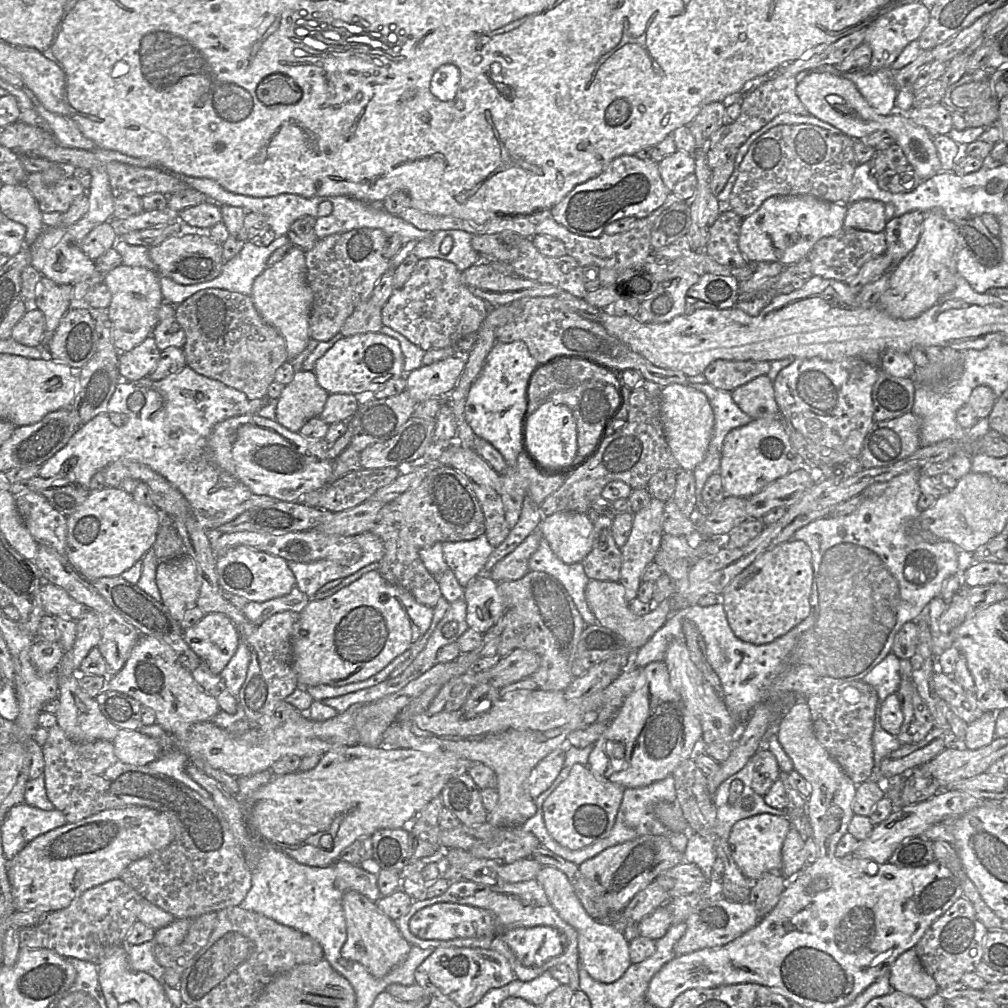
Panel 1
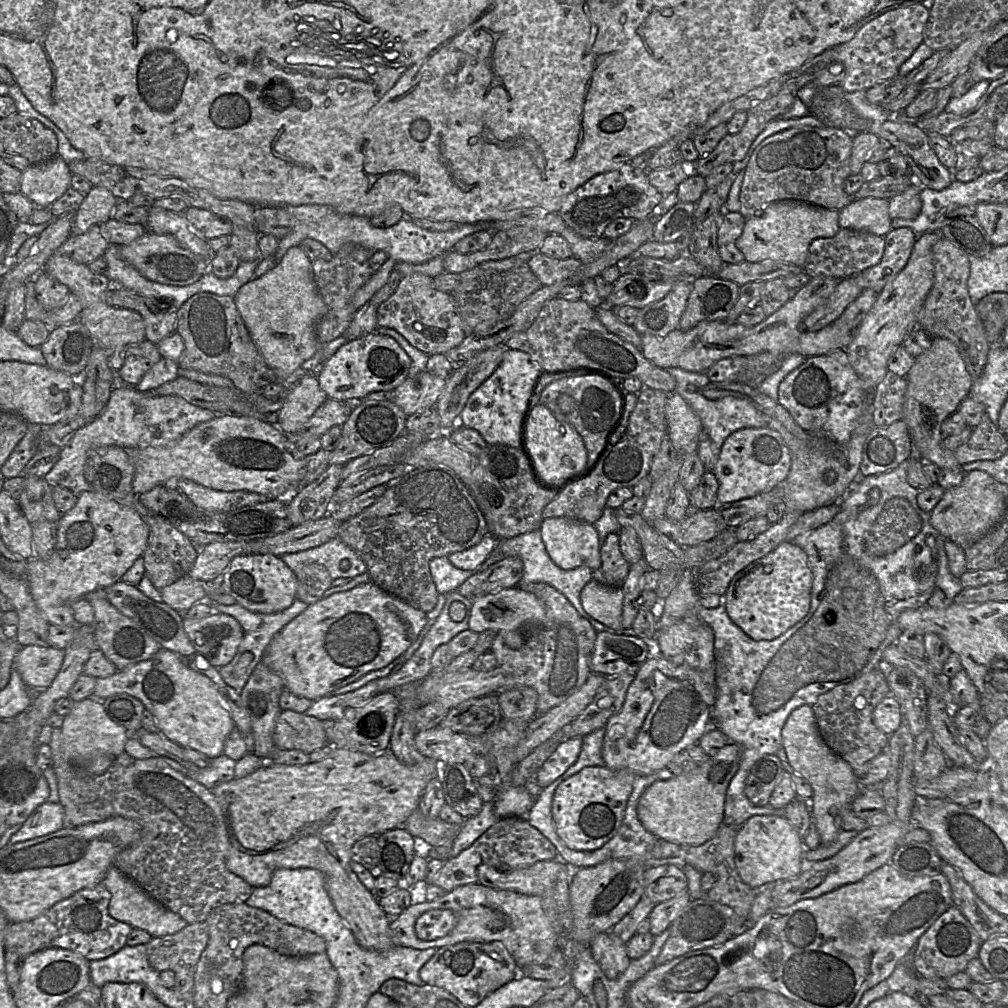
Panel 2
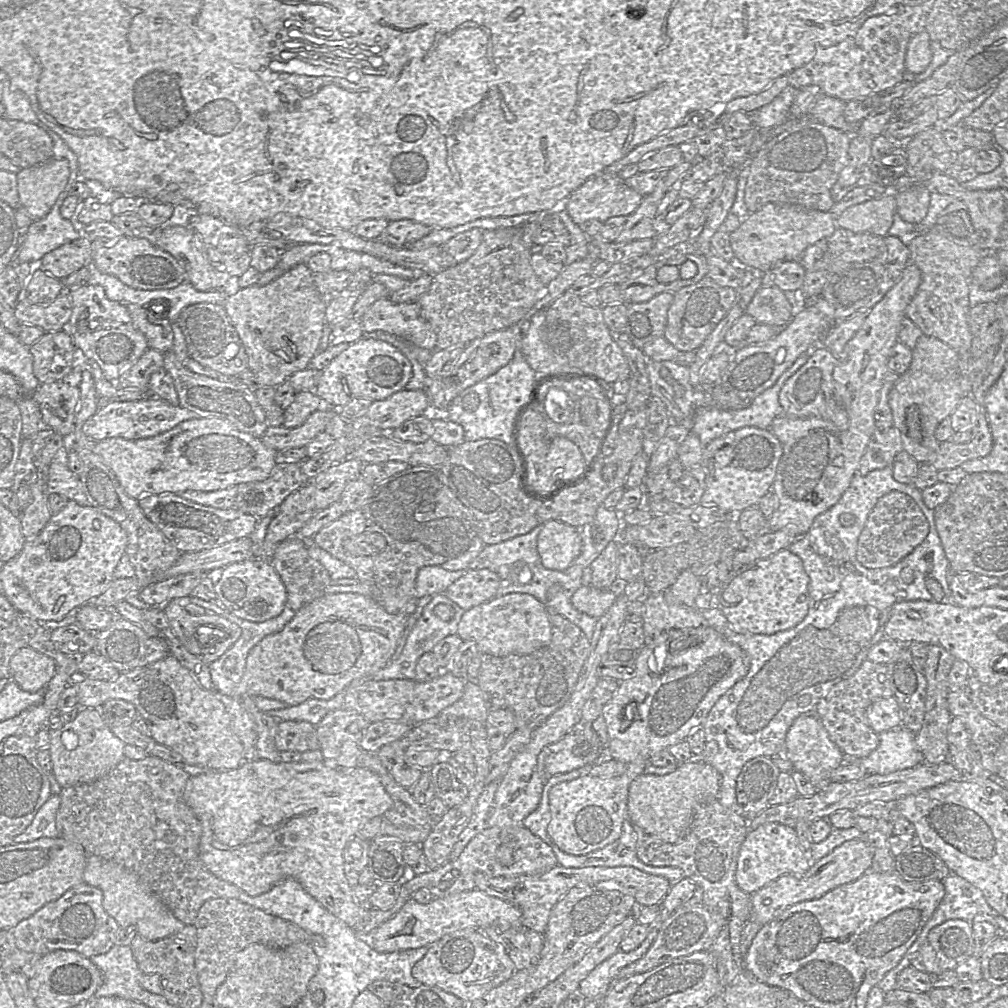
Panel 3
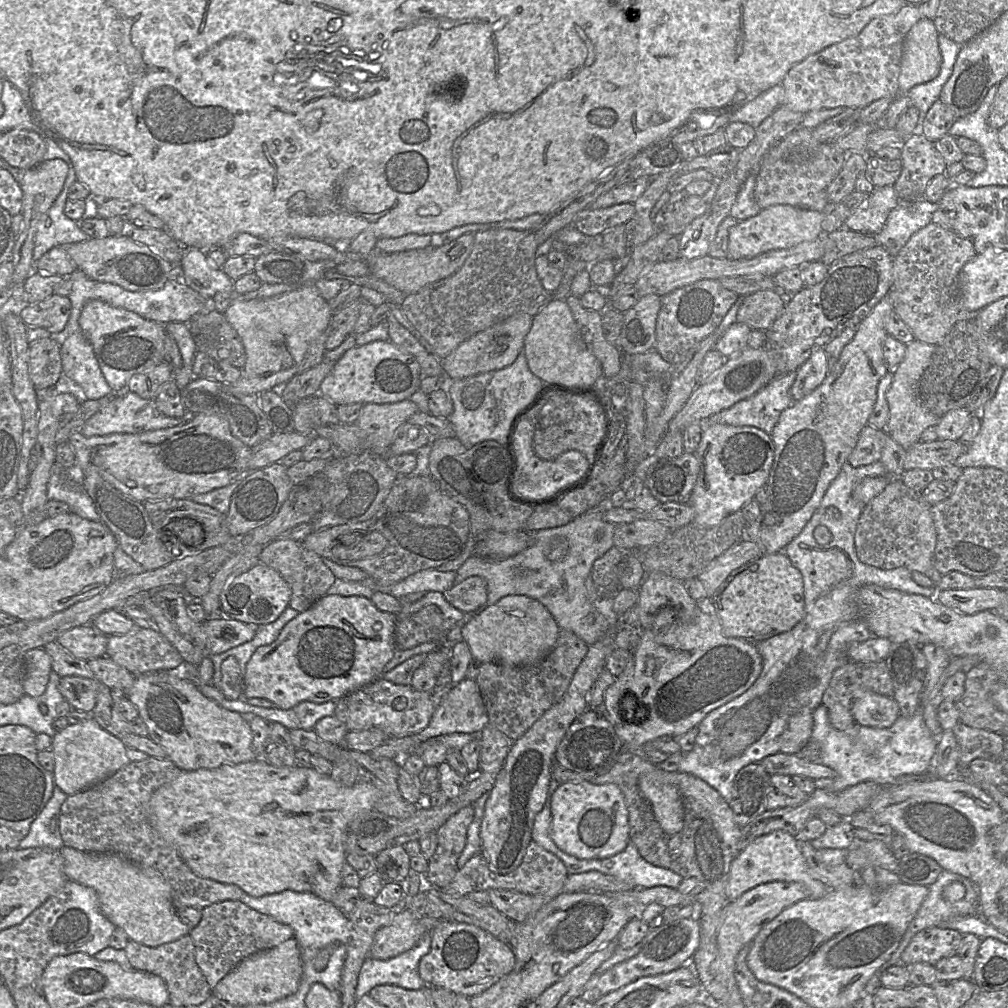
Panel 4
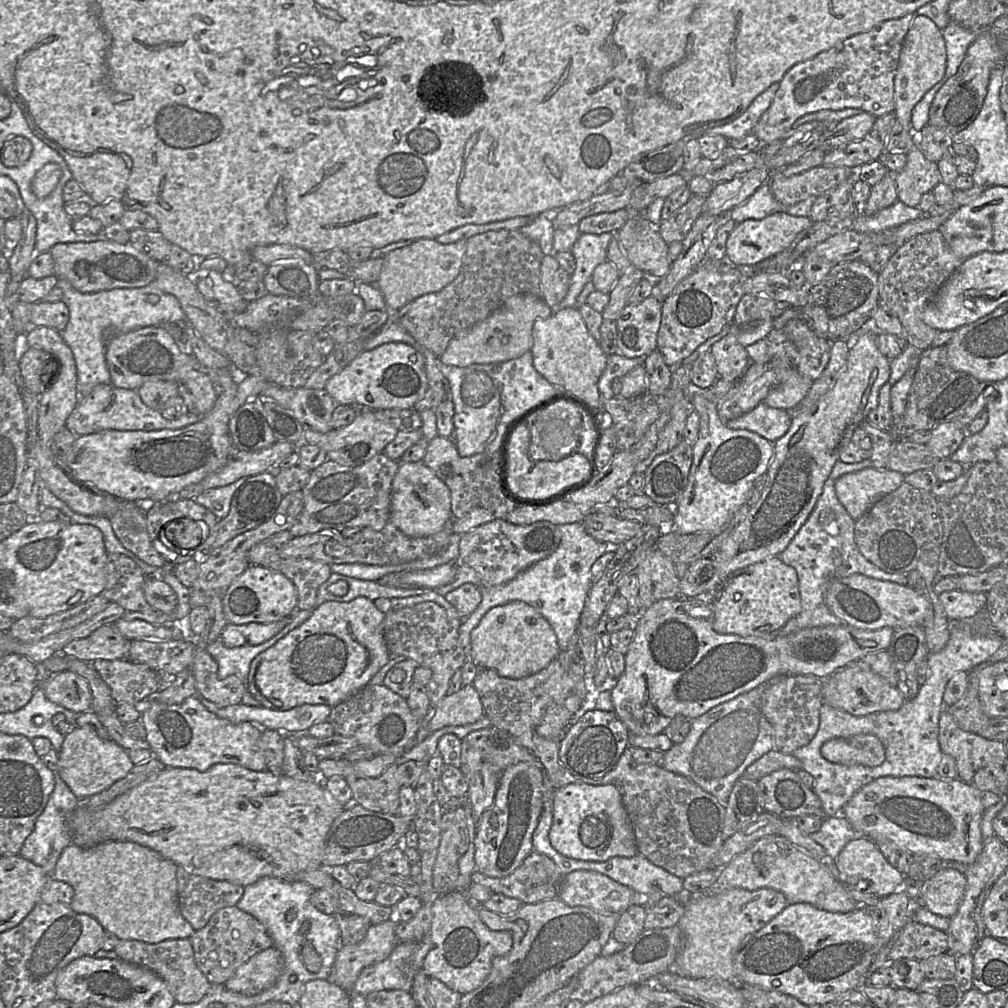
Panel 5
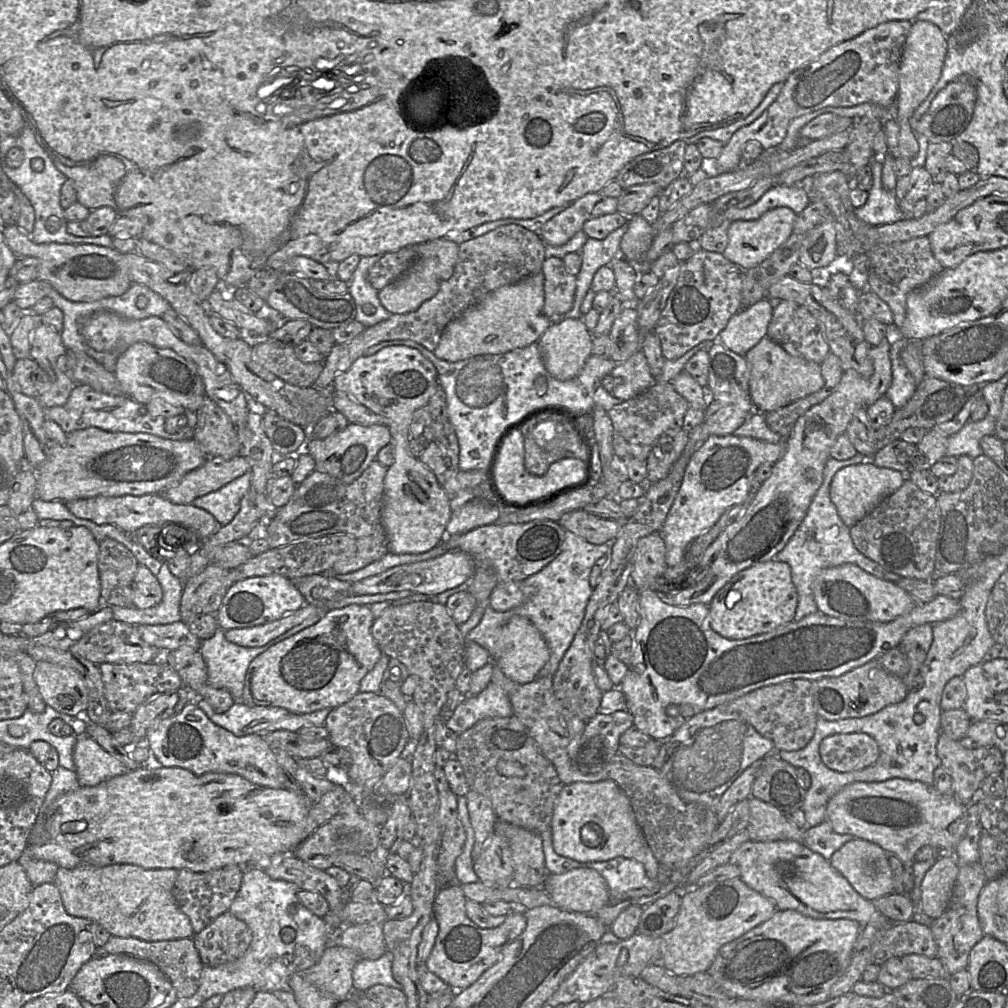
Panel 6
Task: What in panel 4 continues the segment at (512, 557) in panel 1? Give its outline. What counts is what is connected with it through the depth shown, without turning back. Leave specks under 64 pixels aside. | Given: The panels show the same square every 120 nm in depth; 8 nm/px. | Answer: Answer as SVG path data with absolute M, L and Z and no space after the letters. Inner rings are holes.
M471 576L443 592L444 598L463 613L472 613L487 602L487 583L480 576Z

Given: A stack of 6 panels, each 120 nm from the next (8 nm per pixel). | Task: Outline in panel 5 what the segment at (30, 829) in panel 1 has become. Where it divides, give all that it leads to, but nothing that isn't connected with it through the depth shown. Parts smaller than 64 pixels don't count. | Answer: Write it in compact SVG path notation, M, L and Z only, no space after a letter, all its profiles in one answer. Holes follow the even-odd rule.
M55 773L55 786L43 812L36 819L31 834L26 838L19 855L41 867L52 878L56 863L62 851L71 844L69 836L69 817L79 799L73 794L61 777Z

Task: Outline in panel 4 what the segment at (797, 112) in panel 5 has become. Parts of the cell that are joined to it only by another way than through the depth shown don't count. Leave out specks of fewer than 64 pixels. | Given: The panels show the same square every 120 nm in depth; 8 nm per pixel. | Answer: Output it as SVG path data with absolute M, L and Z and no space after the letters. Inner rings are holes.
M906 6L893 14L872 19L857 35L835 43L795 64L785 75L782 105L793 111L808 113L823 108L862 109L881 98L895 99L899 95L898 78L903 43L911 27L922 18L918 7Z

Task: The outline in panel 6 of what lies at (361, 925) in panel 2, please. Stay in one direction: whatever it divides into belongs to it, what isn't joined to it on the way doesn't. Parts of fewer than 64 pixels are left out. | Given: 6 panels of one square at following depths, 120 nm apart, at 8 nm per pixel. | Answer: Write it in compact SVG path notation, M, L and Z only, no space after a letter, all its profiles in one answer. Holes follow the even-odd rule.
M145 763L137 770L96 786L80 786L58 797L39 813L25 854L66 869L133 864L145 869L187 869L193 872L208 872L227 865L264 870L273 854L293 852L303 841L302 830L310 807L311 802L304 793L262 787L236 774L209 772L197 776L184 768Z

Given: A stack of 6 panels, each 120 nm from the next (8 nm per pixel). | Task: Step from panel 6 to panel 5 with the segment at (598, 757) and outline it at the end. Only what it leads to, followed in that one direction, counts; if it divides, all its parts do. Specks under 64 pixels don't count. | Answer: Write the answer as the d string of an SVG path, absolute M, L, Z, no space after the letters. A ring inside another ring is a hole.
M591 709L575 717L560 740L559 758L577 777L602 778L613 770L629 746L630 732L616 713Z

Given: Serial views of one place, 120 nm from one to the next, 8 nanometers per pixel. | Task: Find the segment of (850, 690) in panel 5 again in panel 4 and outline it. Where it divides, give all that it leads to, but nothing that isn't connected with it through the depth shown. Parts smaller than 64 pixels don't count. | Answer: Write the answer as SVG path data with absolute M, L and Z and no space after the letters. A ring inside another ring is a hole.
M865 690L857 692L852 705L852 714L860 725L888 728L899 718L900 708L893 697Z

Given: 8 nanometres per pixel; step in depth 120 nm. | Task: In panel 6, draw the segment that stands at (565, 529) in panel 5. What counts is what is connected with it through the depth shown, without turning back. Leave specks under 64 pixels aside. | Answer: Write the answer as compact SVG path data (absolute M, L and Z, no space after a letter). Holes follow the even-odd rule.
M565 530L565 540L559 555L542 570L524 580L525 585L536 587L537 593L526 603L507 611L498 612L490 605L486 606L479 624L465 636L466 641L476 642L492 654L494 631L513 616L526 617L539 630L550 651L550 658L537 677L553 677L584 618L586 606L593 592L590 585L592 568L598 559L606 555L608 547L607 542L595 545Z

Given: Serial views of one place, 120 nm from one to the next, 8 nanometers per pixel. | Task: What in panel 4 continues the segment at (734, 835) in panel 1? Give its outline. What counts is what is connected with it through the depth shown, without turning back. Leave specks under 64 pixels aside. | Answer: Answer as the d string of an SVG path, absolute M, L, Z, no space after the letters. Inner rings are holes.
M781 830L757 837L731 862L726 895L732 901L760 884L773 881L803 883L810 893L808 899L822 898L829 891L823 882L809 874L808 866L800 850L799 838Z

